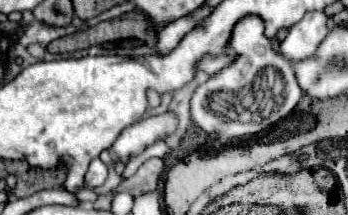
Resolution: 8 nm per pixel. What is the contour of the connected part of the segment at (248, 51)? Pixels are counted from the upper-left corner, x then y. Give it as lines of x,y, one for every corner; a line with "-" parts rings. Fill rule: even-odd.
246,16
236,24
230,40
230,52
240,58
220,74
212,76
192,96
192,120
196,126
226,140
266,130
274,122
288,116
302,100
302,90
294,80
290,62
272,52
270,40
264,36
264,24
256,16
-
276,100
278,104
270,104

